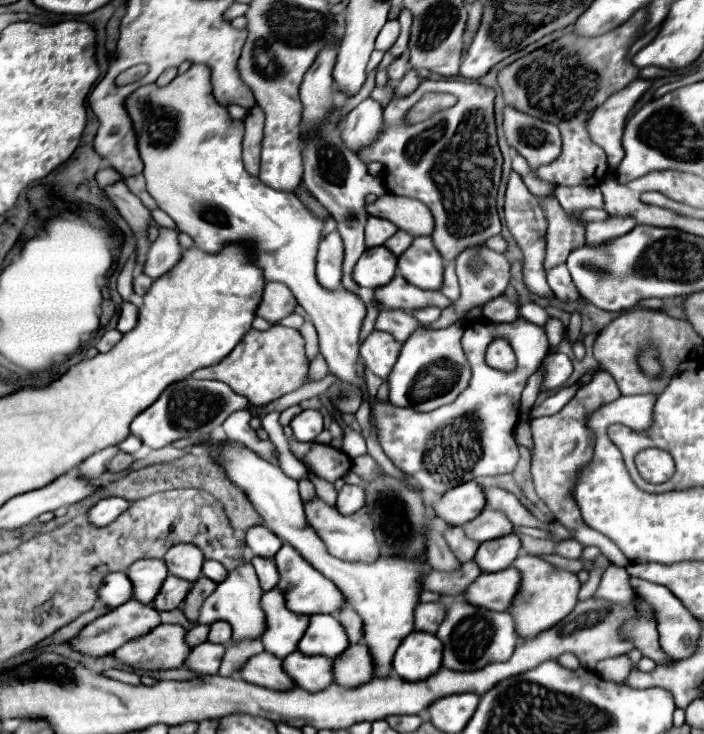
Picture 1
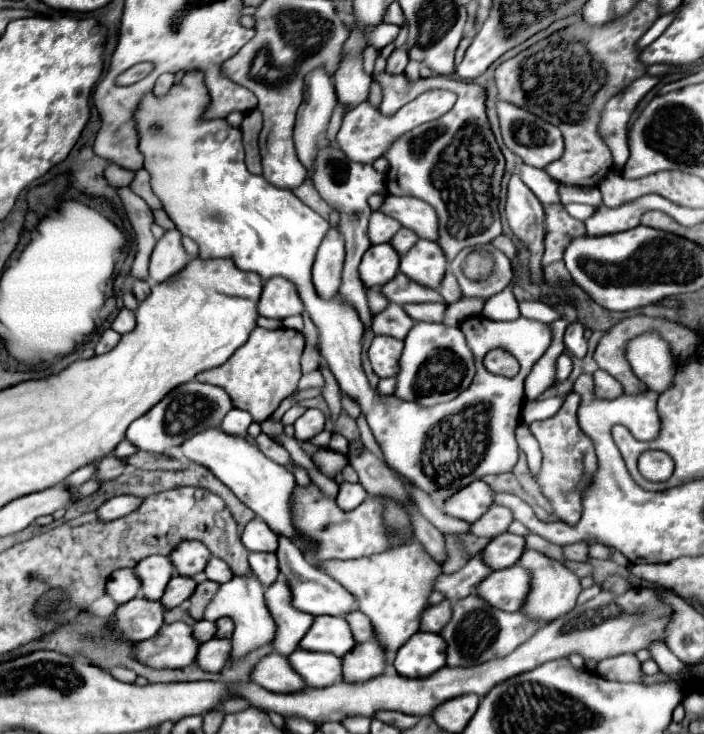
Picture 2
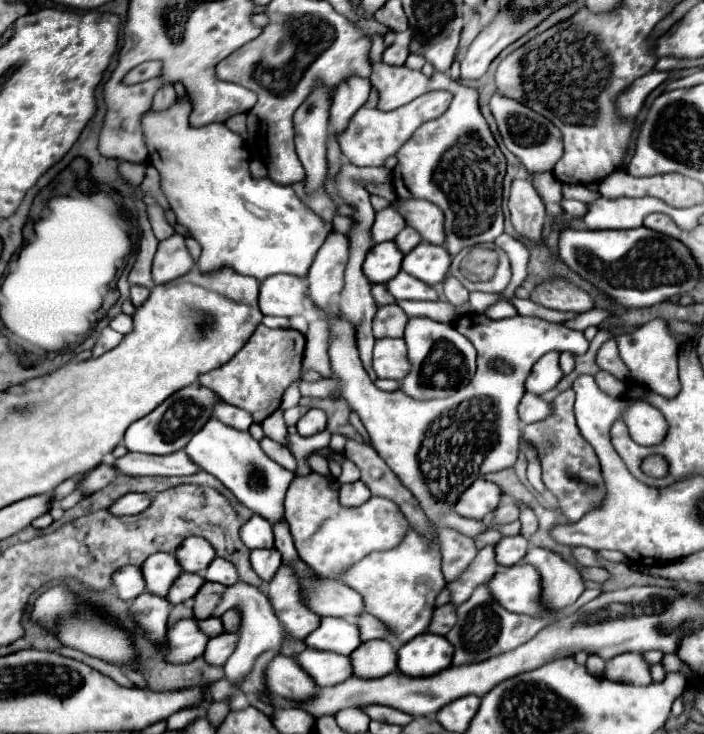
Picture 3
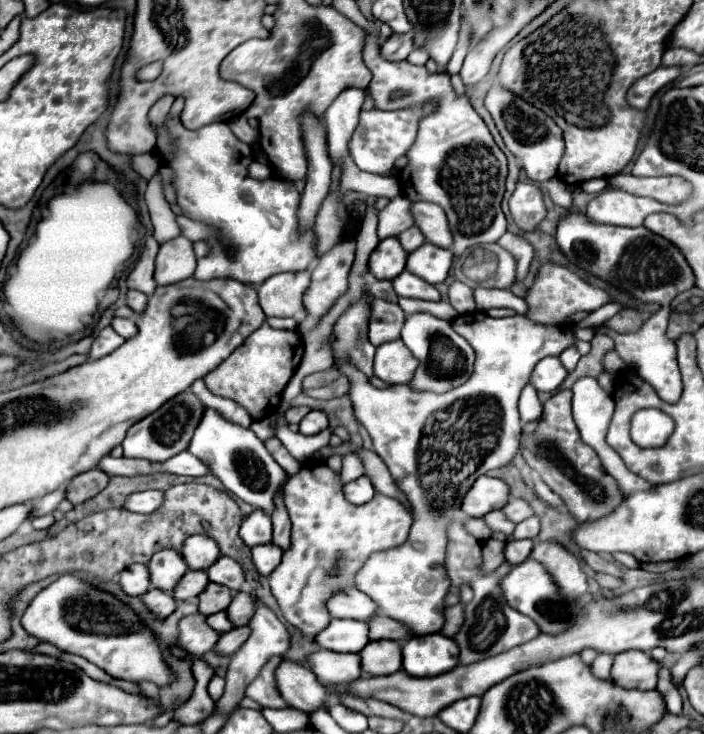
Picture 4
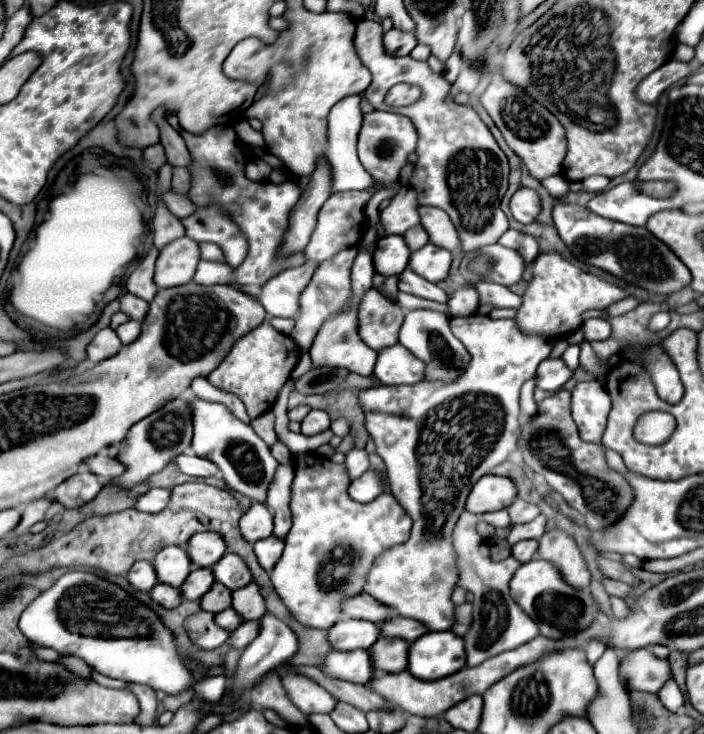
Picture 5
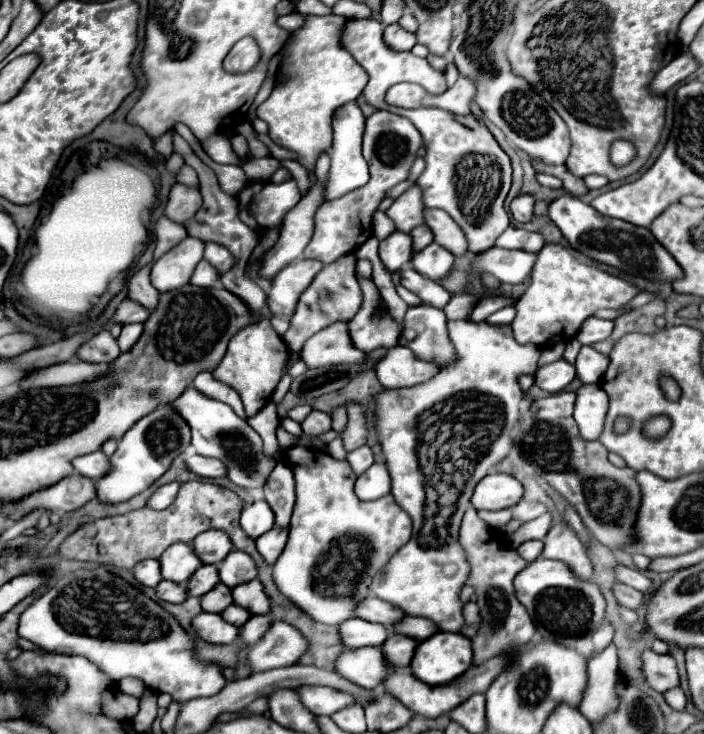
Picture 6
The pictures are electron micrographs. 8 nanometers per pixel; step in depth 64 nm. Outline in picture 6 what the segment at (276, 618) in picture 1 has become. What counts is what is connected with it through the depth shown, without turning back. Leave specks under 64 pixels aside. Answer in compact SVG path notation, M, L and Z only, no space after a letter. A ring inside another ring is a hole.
M288 448L284 462L292 468L296 478L296 504L290 524L290 534L280 560L274 564L274 582L278 590L302 612L320 624L338 626L340 622L352 618L356 604L368 596L368 586L372 576L390 560L390 556L410 540L412 520L396 504L392 494L386 494L374 502L362 502L354 496L356 474L350 464L344 460L334 460L326 452L306 450L306 448Z

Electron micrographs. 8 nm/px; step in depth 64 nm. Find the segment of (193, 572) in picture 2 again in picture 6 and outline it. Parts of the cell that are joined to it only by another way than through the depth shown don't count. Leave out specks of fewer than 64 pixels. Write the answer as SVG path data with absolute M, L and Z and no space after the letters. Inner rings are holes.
M208 530L208 532L198 534L192 546L202 564L218 564L232 550L228 534L222 530Z

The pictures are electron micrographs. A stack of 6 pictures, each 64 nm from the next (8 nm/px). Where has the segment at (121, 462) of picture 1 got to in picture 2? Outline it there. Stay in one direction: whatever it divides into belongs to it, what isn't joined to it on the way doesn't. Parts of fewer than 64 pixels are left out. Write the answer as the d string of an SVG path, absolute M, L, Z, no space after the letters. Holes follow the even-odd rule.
M110 454L110 456L106 456L106 458L100 460L96 476L98 476L98 480L102 480L102 482L114 480L114 478L118 478L118 476L124 472L124 466L126 466L126 460L124 460L124 458L116 458L116 456Z

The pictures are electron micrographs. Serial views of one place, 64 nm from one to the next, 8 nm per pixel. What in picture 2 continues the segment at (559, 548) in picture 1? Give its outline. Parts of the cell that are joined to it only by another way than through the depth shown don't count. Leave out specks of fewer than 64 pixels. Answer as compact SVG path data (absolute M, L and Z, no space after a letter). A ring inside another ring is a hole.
M568 544L568 546L562 546L562 552L566 560L576 560L576 562L588 560L588 544Z

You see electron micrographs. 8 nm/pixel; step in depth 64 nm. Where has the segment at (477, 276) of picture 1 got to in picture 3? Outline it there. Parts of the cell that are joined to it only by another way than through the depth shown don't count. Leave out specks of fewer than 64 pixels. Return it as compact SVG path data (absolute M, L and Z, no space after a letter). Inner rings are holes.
M488 244L488 248L496 250L496 252L498 252L498 256L500 256L500 260L498 260L498 268L496 268L496 274L494 274L494 278L492 278L492 280L488 280L488 282L476 282L476 284L474 284L474 282L468 282L468 280L460 274L458 264L460 264L462 256L464 256L466 252L458 254L458 256L452 260L450 274L452 274L452 276L456 276L468 292L490 292L490 294L496 294L496 292L498 292L498 294L500 294L500 292L508 286L508 282L510 282L510 262L508 262L506 252L504 252L504 250L500 250L496 244Z

